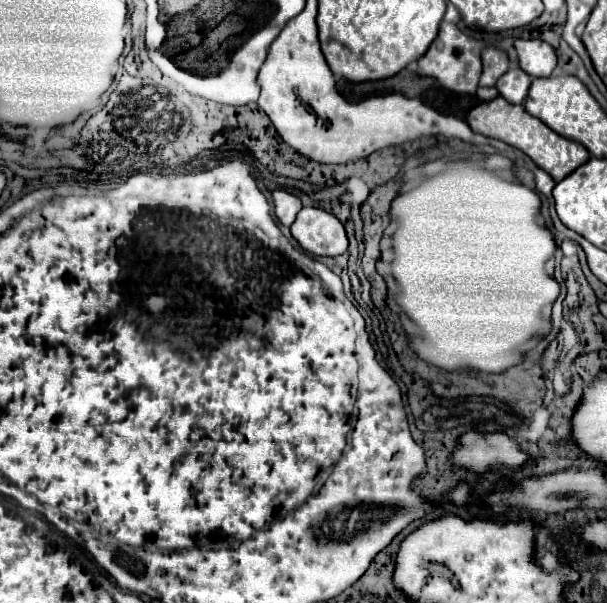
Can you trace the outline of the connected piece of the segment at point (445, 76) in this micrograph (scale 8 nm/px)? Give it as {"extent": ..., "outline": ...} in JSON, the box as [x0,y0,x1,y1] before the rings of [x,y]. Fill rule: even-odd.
{"extent":[418,23,488,95],"outline":[[[442,23],[440,33],[430,45],[430,49],[418,59],[418,73],[426,77],[436,77],[442,87],[454,91],[454,93],[468,93],[474,95],[478,89],[480,79],[480,53],[488,47],[486,41],[474,39],[458,29],[454,23]]]}

